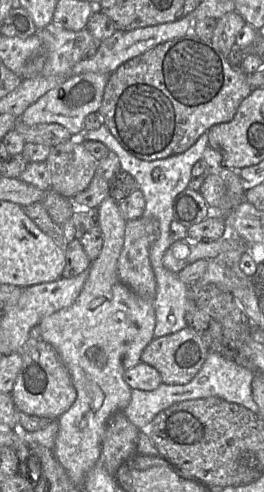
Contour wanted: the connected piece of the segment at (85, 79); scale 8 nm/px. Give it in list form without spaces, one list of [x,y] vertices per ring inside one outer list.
[[[92,72],[70,76],[31,104],[19,121],[26,125],[56,123],[65,127],[73,138],[78,138],[84,132],[85,117],[90,113],[98,112],[108,78],[109,74]]]

